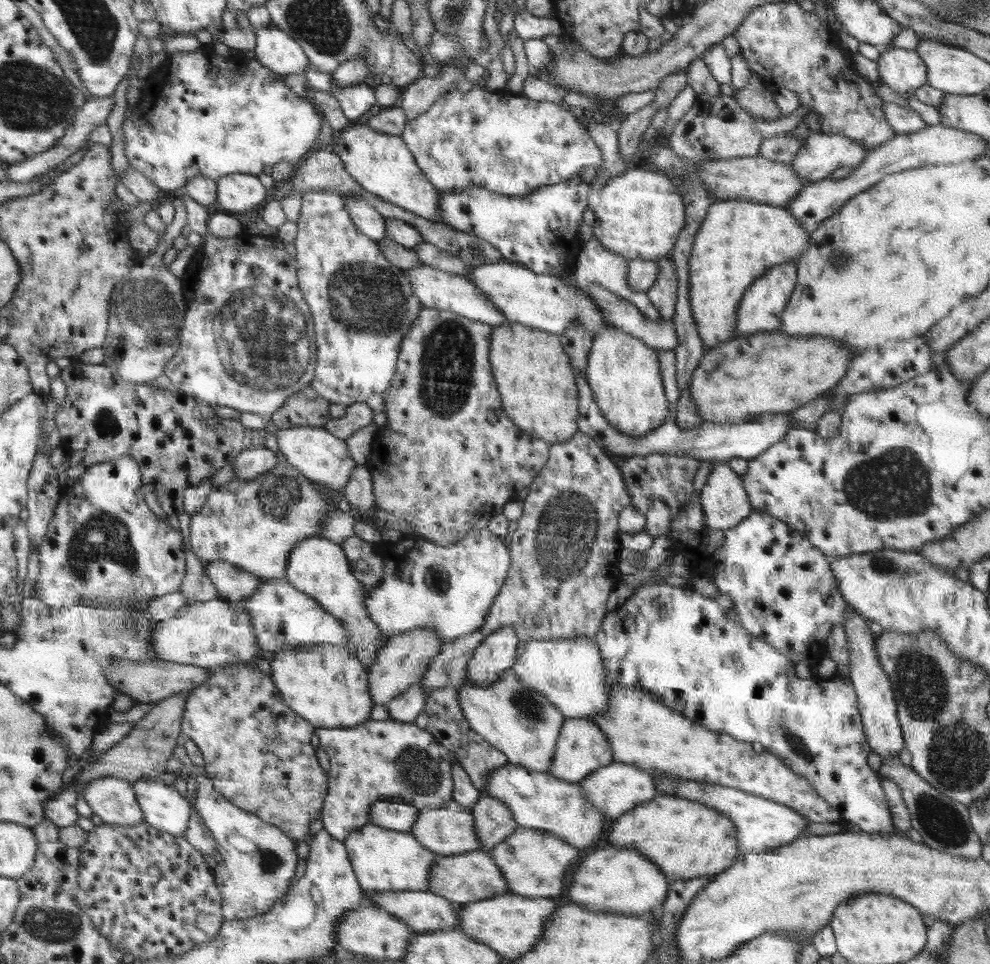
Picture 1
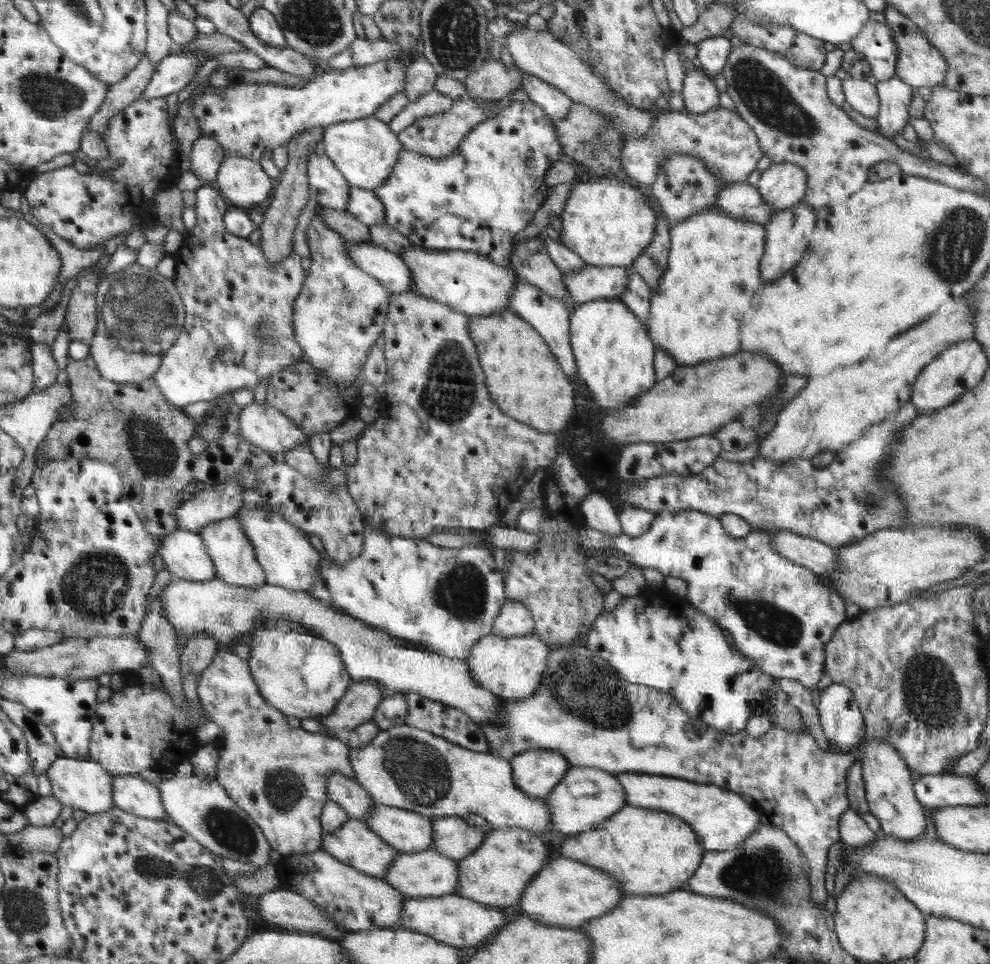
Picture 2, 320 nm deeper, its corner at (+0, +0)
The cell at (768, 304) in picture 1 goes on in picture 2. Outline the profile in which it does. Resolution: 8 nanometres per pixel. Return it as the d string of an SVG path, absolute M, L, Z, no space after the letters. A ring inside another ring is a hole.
M806 202L781 210L766 224L768 238L765 242L764 256L761 258L760 275L763 283L774 282L793 270L805 256L806 250L812 244L816 232L817 213Z

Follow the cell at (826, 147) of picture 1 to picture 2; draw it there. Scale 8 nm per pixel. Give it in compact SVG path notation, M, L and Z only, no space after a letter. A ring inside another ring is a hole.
M797 163L771 164L761 172L756 188L766 204L781 211L804 201L808 175Z

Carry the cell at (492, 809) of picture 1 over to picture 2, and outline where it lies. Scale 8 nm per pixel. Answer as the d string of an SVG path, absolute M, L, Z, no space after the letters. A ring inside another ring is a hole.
M438 817L434 820L432 848L450 858L461 859L483 844L488 831L470 826L462 817Z

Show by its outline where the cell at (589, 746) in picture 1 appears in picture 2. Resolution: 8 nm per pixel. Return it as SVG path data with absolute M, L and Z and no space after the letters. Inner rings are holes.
M536 749L517 754L511 760L514 781L526 794L545 798L570 770L560 750Z

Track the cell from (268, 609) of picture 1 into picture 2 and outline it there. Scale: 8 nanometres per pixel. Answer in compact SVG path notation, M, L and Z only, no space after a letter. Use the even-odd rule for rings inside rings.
M217 578L210 581L174 579L161 594L161 604L165 612L163 615L174 627L176 635L190 637L206 632L217 643L228 643L239 638L240 634L254 632L278 617L299 622L318 638L338 647L352 683L377 680L388 696L409 690L465 711L479 727L502 724L506 700L477 682L465 659L436 654L417 644L412 646L346 614L345 610L329 606L306 591L287 590L268 582L260 587L242 587Z

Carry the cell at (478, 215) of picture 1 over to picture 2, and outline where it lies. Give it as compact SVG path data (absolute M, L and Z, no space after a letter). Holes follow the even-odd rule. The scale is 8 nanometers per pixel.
M514 101L502 109L500 116L476 126L462 140L458 153L432 158L403 148L390 178L373 190L386 206L385 224L396 228L414 247L435 251L472 251L502 266L509 266L513 238L532 224L537 210L547 198L550 187L545 183L545 172L552 164L565 160L557 138L553 121L546 111L531 101Z

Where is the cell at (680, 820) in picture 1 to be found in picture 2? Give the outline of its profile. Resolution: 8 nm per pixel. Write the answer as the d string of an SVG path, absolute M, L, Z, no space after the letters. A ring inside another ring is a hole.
M626 804L596 828L569 835L560 844L560 854L609 871L621 881L626 895L661 895L672 892L701 866L705 847L692 825L676 814Z

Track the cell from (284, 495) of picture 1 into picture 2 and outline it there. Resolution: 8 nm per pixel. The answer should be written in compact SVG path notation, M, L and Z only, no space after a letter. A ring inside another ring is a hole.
M234 516L210 523L199 534L204 539L208 553L213 559L217 571L217 579L235 586L265 586L267 583L265 571L256 557L252 541L250 541L244 527L241 526L241 520L238 517Z

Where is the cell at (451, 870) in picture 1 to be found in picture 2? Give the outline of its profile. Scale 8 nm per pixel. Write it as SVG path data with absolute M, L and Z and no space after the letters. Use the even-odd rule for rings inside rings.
M433 848L417 853L401 853L382 879L408 897L426 898L456 894L460 888L460 859L450 858Z

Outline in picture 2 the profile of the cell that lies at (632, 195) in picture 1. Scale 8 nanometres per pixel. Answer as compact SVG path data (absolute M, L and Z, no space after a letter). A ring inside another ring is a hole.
M618 180L576 183L559 214L562 245L573 250L587 265L630 267L636 257L653 243L656 216L646 196Z

